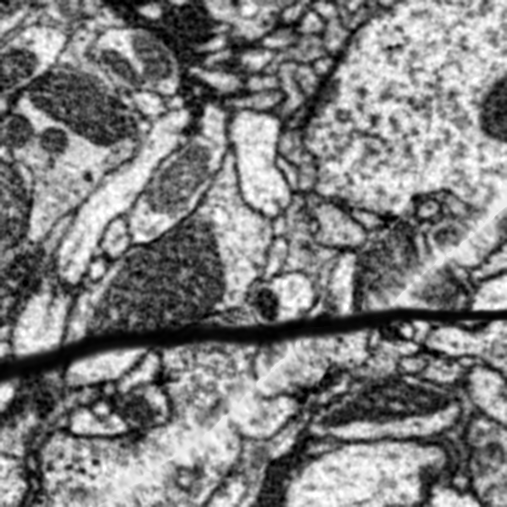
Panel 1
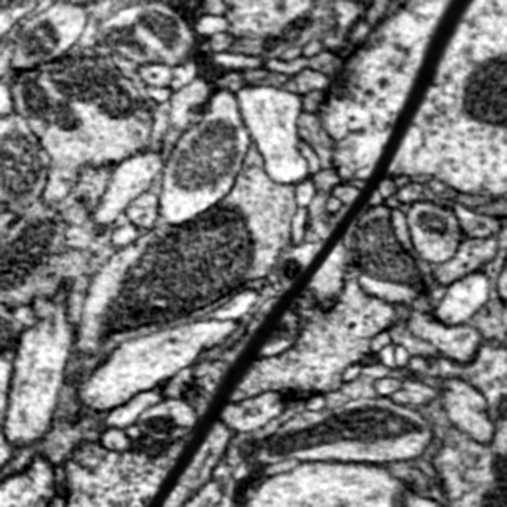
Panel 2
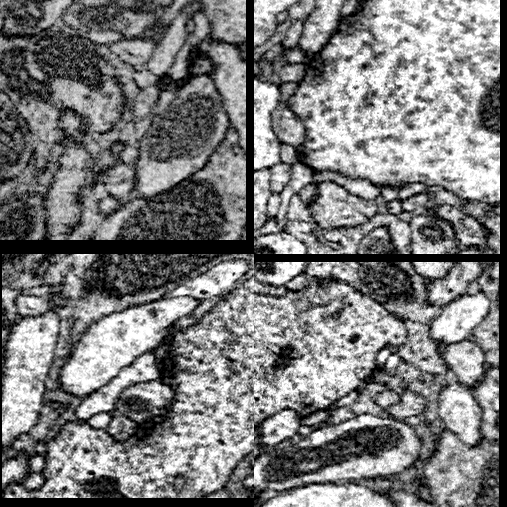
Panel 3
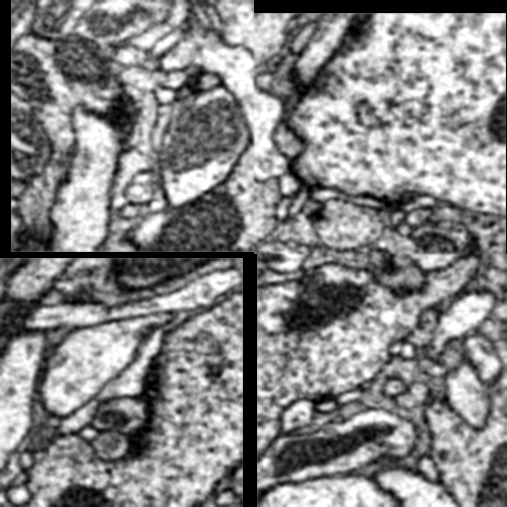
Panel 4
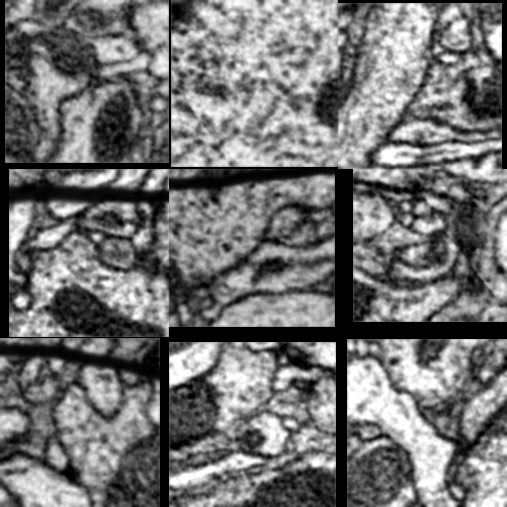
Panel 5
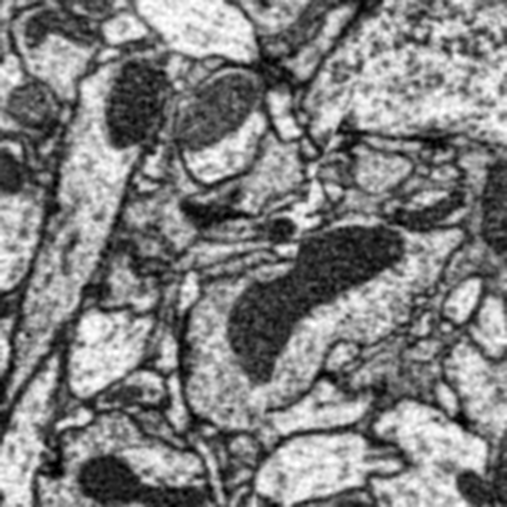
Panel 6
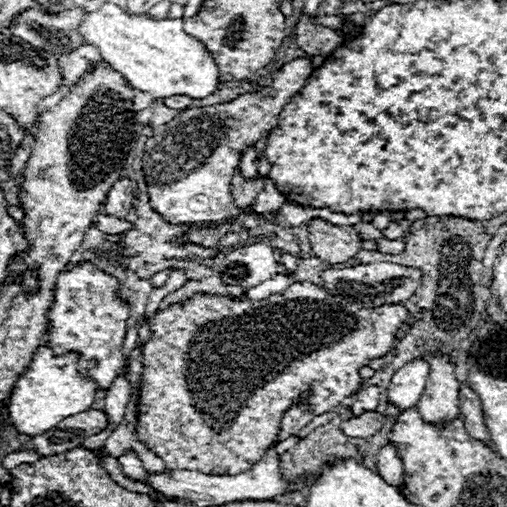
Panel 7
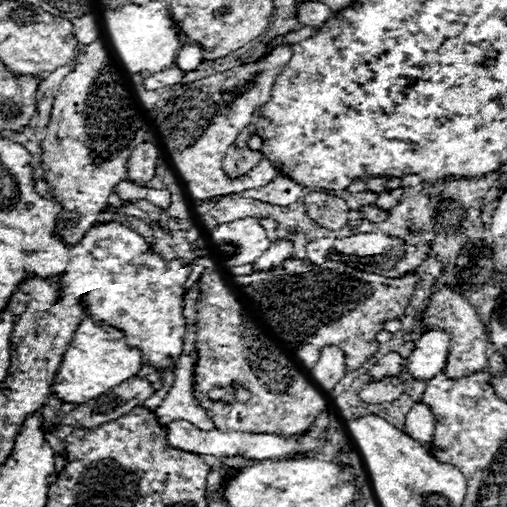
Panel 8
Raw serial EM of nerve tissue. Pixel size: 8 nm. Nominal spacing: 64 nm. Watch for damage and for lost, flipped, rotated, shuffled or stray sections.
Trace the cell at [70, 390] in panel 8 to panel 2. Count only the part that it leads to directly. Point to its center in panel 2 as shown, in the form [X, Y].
[138, 366]

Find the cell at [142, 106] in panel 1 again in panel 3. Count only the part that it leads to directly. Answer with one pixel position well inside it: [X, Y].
[138, 51]

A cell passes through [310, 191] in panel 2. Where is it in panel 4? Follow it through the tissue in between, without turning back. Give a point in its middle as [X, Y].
[289, 185]

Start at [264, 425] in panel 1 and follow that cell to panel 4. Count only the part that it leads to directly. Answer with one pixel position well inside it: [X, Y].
[299, 414]

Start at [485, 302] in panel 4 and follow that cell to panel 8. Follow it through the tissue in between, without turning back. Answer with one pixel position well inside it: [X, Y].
[427, 360]

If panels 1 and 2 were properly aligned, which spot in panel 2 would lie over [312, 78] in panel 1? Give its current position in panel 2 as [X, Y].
[335, 64]

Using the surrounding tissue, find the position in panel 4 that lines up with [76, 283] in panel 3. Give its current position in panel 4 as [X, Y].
[63, 297]

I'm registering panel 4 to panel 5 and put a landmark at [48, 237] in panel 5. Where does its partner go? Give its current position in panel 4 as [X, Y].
[43, 439]

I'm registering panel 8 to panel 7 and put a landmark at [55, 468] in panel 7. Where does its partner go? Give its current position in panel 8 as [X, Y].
[110, 434]

